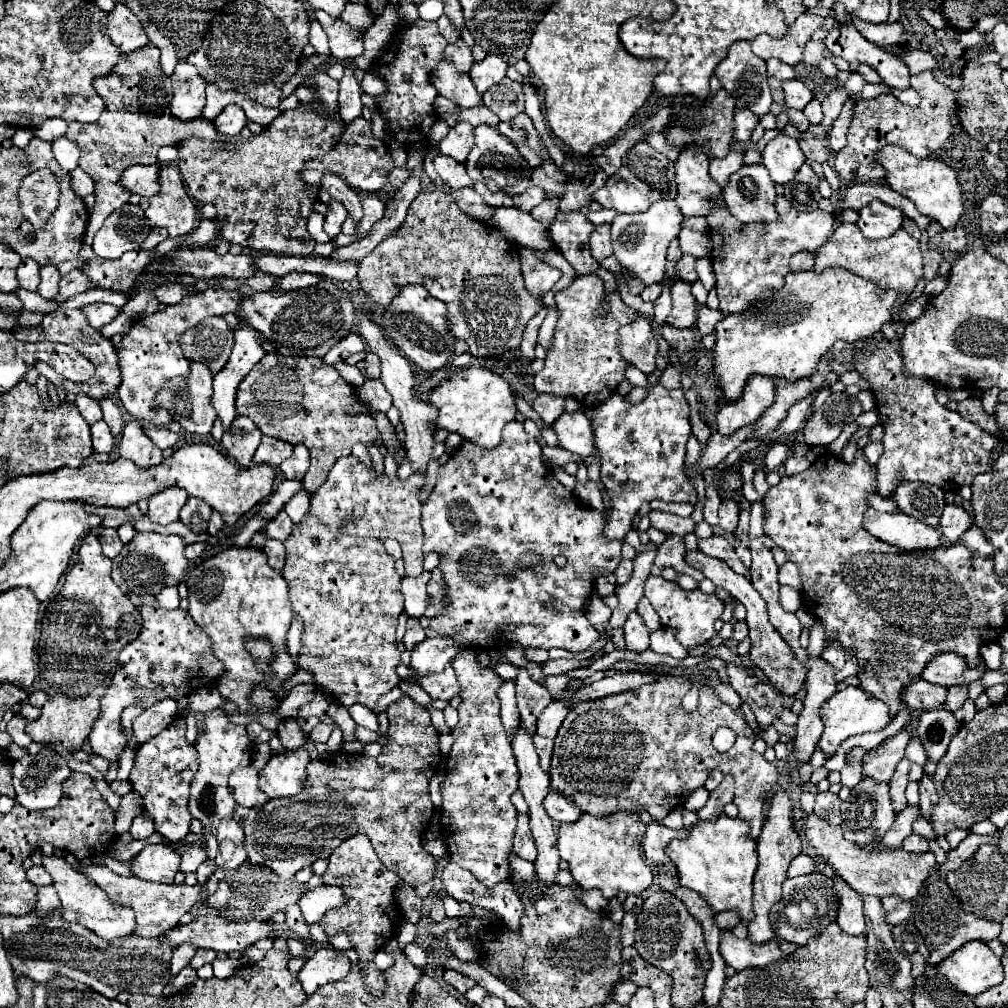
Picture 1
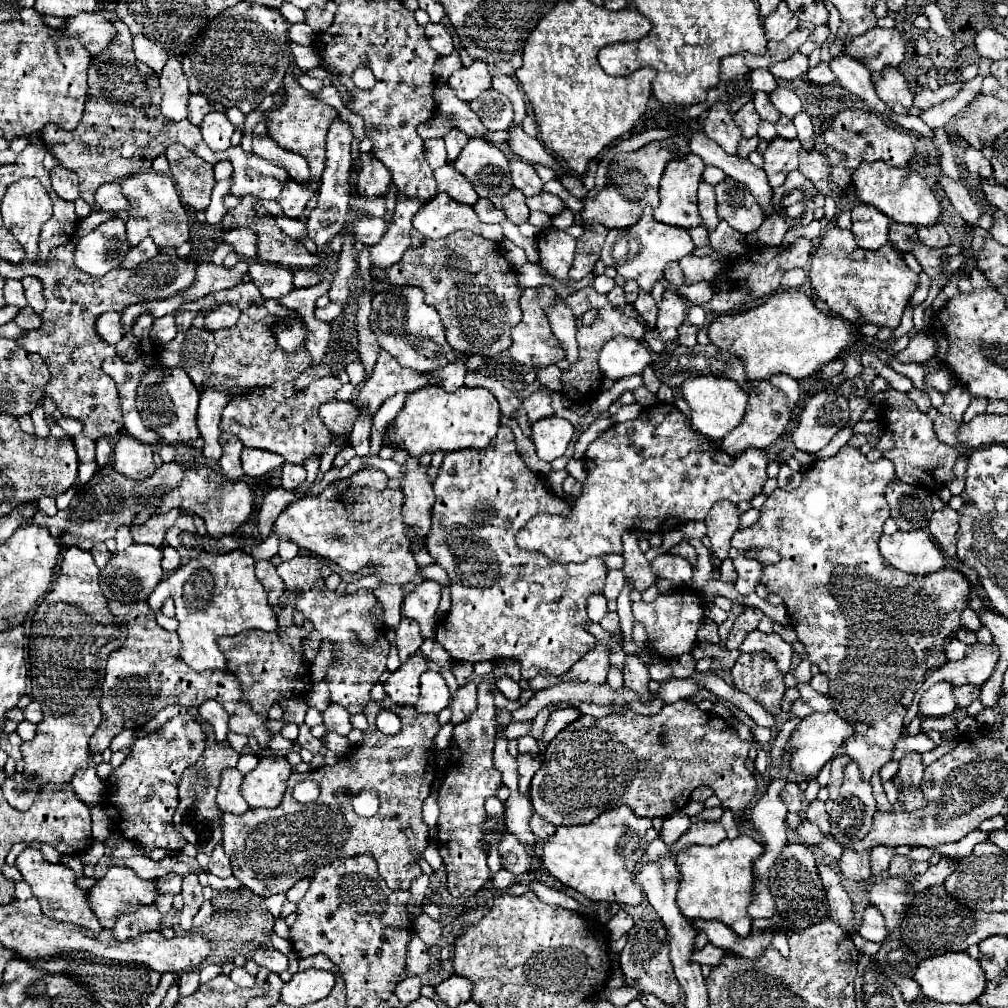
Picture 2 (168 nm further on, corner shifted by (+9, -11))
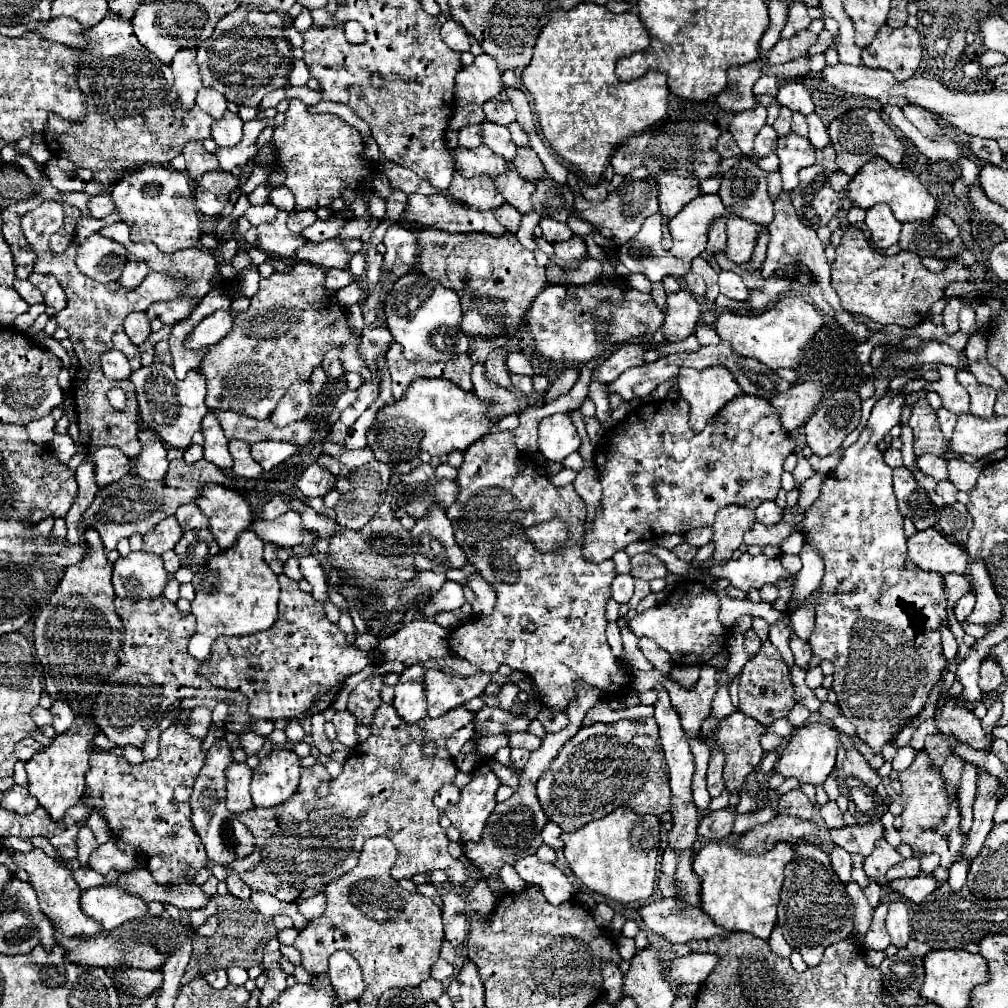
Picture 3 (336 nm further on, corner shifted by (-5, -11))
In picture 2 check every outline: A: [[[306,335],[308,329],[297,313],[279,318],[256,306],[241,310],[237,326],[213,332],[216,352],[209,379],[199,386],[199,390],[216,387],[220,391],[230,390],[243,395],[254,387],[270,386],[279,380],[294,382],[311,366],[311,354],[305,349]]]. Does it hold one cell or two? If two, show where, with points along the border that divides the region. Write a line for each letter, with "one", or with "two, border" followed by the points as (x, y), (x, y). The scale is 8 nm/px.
A: two, border (279, 318), (269, 327), (274, 341), (287, 354), (292, 354), (301, 347), (304, 348)

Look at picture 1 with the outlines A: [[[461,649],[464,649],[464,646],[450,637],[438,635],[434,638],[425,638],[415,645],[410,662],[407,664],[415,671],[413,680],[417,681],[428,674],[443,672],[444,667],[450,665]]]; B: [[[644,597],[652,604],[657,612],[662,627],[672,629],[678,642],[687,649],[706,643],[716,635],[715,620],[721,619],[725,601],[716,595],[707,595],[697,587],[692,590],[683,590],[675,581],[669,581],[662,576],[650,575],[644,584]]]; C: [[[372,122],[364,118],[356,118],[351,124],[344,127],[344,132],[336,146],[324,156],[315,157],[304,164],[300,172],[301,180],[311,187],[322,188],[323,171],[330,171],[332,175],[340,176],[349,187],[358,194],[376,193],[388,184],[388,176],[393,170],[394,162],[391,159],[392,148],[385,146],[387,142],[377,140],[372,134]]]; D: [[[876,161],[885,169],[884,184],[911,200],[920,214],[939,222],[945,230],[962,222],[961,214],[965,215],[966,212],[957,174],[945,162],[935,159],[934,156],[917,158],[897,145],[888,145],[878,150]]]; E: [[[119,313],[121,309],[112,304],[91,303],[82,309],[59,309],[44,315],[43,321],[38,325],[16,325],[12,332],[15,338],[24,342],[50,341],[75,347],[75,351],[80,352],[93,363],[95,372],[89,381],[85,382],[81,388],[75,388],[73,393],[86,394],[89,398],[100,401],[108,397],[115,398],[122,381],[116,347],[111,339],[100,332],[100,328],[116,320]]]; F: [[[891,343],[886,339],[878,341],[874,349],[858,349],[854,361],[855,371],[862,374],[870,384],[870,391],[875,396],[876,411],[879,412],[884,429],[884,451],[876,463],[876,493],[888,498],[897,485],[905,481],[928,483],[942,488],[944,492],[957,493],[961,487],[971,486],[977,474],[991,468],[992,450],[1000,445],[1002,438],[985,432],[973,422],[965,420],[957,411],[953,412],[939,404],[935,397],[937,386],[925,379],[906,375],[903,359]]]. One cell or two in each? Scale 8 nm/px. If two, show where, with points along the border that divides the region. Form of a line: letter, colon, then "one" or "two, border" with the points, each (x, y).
A: one
B: one
C: one
D: one
E: two, border (82, 308), (88, 323), (93, 328), (99, 330)
F: one

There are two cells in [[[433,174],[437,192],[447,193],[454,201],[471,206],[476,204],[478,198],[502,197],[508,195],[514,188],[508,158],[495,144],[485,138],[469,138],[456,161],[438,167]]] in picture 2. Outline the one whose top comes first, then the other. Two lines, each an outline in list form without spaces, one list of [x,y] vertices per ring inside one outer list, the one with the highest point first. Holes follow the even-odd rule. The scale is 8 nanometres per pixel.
[[[469,138],[453,164],[454,168],[470,181],[479,198],[502,197],[508,195],[514,188],[508,158],[495,144],[485,138]]]
[[[448,163],[438,167],[433,171],[433,174],[437,184],[437,192],[447,193],[454,201],[471,206],[474,206],[478,201],[479,195],[472,188],[470,181],[454,168],[454,164]]]

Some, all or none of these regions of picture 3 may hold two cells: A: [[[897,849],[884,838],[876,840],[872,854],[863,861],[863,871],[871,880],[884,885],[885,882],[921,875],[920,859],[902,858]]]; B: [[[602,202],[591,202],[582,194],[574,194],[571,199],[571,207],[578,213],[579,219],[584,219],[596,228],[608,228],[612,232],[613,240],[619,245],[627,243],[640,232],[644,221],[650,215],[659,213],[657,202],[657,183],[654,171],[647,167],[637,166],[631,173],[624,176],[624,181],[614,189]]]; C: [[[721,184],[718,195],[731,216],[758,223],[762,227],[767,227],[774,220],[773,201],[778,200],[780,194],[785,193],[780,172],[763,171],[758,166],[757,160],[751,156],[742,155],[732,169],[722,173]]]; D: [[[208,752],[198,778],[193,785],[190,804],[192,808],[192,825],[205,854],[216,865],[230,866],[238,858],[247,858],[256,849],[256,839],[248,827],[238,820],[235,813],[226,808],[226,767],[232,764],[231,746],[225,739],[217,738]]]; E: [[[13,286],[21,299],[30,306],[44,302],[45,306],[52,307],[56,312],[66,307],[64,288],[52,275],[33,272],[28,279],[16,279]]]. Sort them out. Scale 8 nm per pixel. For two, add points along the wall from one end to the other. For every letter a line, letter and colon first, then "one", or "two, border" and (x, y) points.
A: two, border (901, 857), (886, 872), (886, 881)
B: one
C: two, border (767, 172), (766, 190), (772, 201)
D: one
E: two, border (28, 279), (42, 295), (43, 301)

